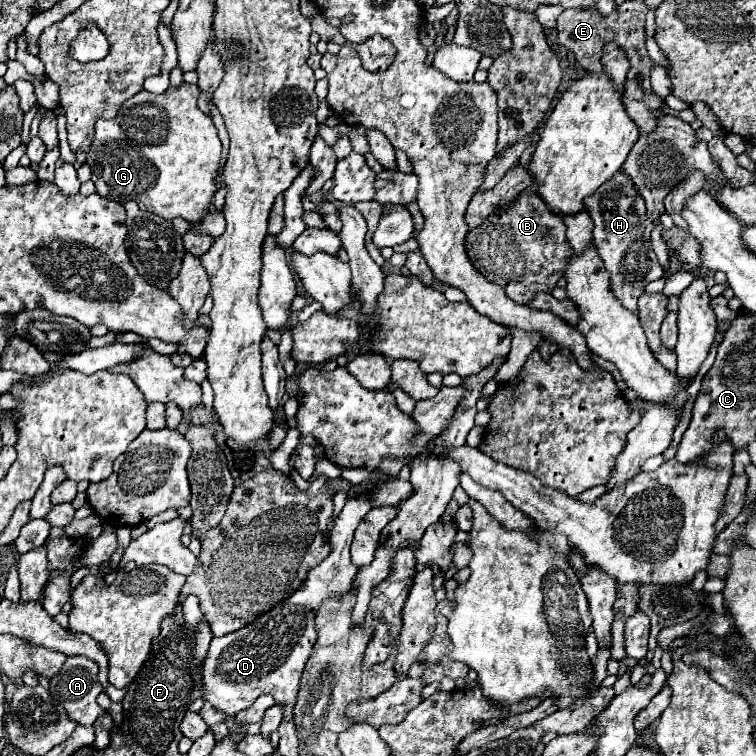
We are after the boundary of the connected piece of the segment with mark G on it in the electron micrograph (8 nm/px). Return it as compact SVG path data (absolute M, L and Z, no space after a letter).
M186 82L178 88L170 86L164 94L150 94L142 90L120 106L116 118L96 122L96 134L90 150L86 152L86 164L92 168L90 180L96 186L96 194L120 204L136 200L140 210L158 214L164 220L180 216L188 222L198 222L198 218L208 212L214 198L214 176L217 175L222 153L222 144L212 118L196 106L198 96L200 88Z

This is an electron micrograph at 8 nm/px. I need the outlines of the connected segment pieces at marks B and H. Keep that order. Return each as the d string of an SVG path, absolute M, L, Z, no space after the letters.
M520 192L466 234L466 254L484 278L504 288L510 300L528 304L532 294L551 293L574 250L566 242L562 218L548 210L536 192Z
M618 170L608 182L604 182L594 194L584 198L586 212L594 222L594 246L604 262L604 268L610 272L612 292L630 312L638 310L638 298L644 292L644 286L652 280L664 276L658 258L652 250L650 232L654 224L646 216L646 206L640 192L634 188L634 182Z

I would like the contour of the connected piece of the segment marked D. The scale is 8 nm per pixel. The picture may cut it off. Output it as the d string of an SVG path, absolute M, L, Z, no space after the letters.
M390 458L382 460L378 466L380 478L370 480L368 484L364 484L364 490L352 494L346 500L346 506L336 516L336 524L332 528L332 546L334 546L332 554L320 566L308 572L308 582L304 582L304 586L300 586L300 590L296 590L296 594L292 594L288 602L282 602L280 606L272 608L268 614L262 614L250 626L244 626L220 638L212 638L212 646L208 650L208 658L204 660L204 670L202 670L204 700L210 700L218 710L224 710L228 716L236 716L240 710L246 710L260 694L272 694L284 710L282 720L284 722L292 720L292 708L296 702L300 676L316 642L316 628L314 628L316 610L320 608L320 602L346 594L352 588L352 580L358 568L352 566L348 558L348 550L360 518L364 518L364 514L372 508L366 496L380 482L396 478L404 464L406 462L402 460L390 460Z

